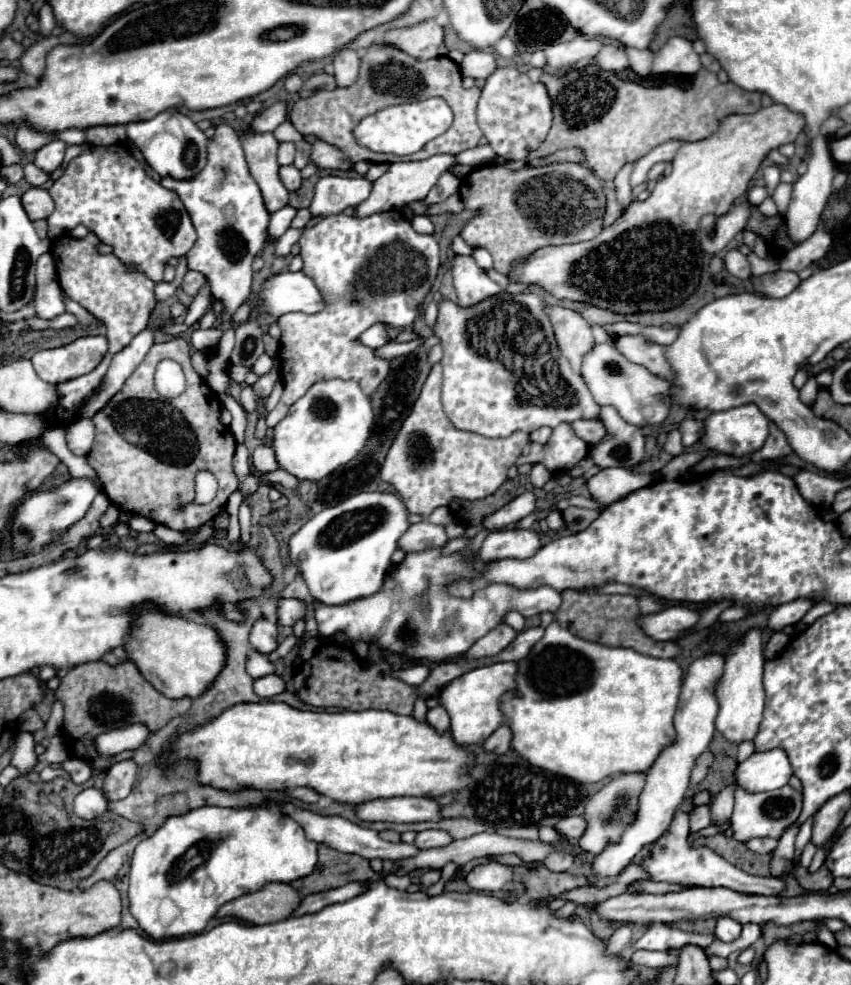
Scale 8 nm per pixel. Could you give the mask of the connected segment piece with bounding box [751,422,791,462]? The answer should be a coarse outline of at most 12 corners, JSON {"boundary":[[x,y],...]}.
{"boundary":[[771,422],[763,448],[751,454],[753,462],[791,454],[785,434]]}

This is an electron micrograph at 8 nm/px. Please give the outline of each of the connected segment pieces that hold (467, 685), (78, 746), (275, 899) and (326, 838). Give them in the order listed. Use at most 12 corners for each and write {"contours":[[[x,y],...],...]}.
{"contours":[[[515,662],[479,666],[441,690],[459,746],[501,726]],[[101,660],[71,668],[65,704],[71,754],[103,772],[97,734],[145,722],[153,732],[191,698],[165,698],[137,666]],[[281,882],[223,904],[215,918],[285,920],[301,896]],[[285,804],[309,840],[367,860],[417,854],[413,844],[385,842],[379,832],[341,816]]]}

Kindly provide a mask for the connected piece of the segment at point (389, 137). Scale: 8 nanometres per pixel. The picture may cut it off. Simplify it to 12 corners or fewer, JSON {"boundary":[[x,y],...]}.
{"boundary":[[443,98],[387,106],[355,140],[407,156],[453,122]]}

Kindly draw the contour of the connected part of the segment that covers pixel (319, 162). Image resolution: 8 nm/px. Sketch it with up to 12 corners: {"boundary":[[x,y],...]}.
{"boundary":[[327,142],[311,144],[309,162],[317,168],[349,170],[345,154]]}

